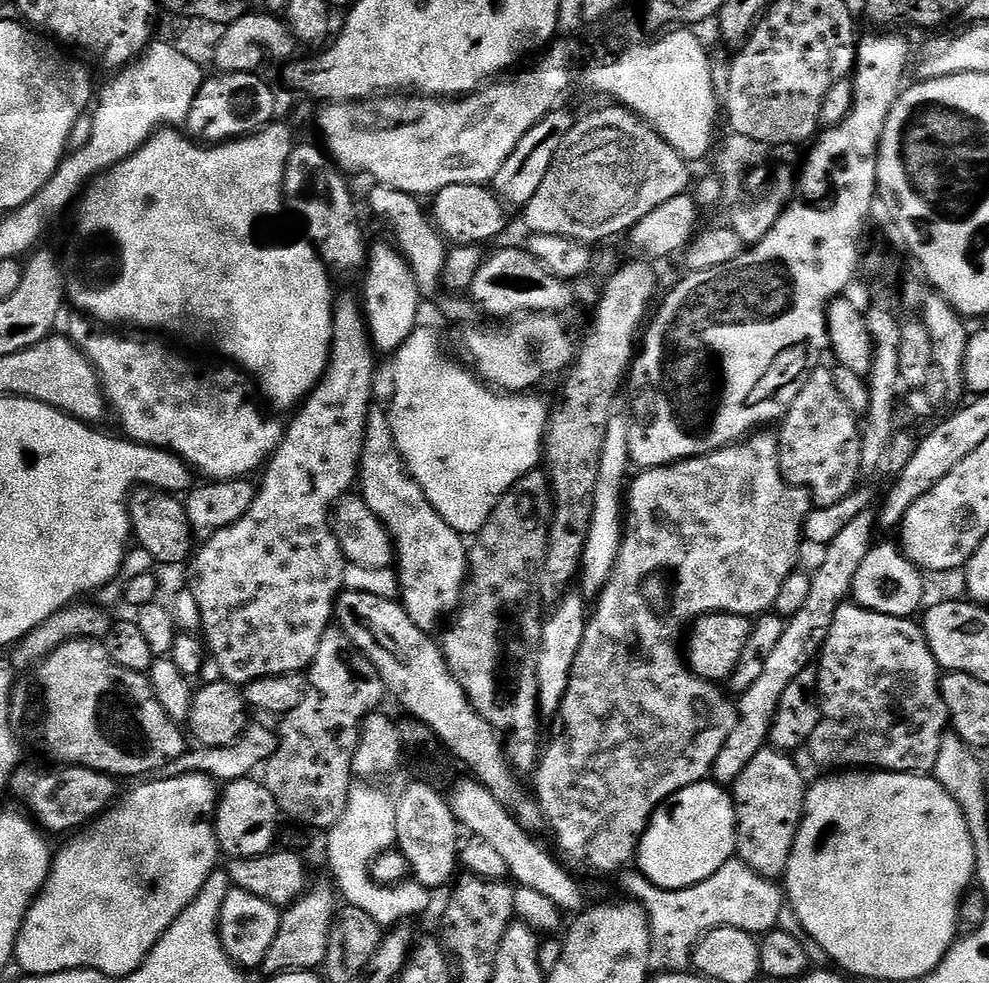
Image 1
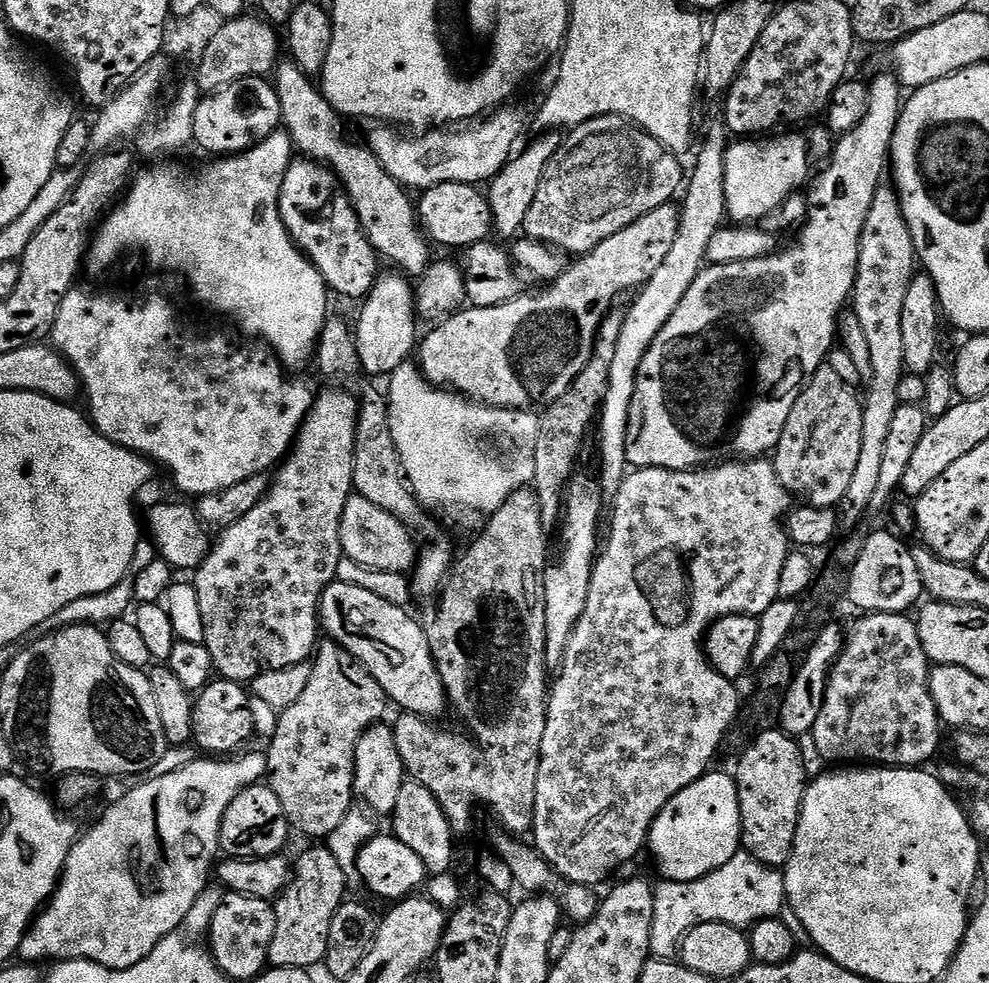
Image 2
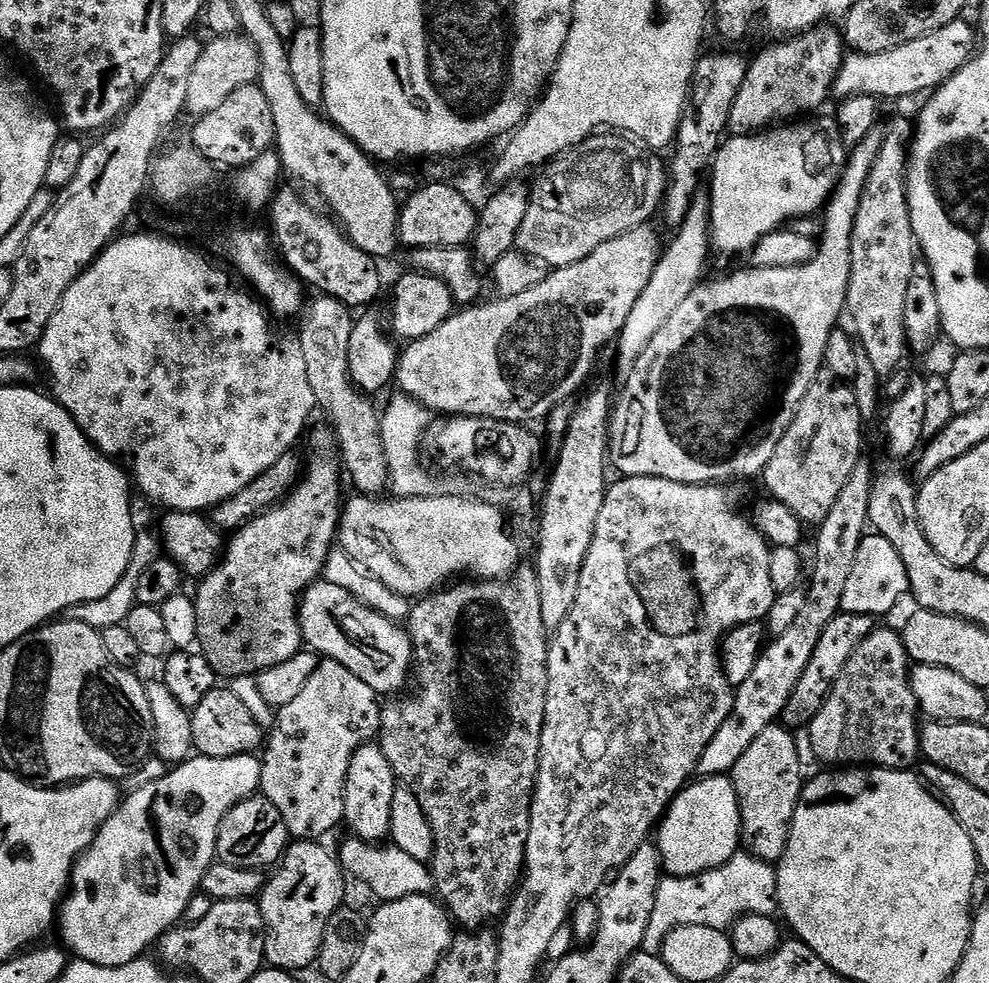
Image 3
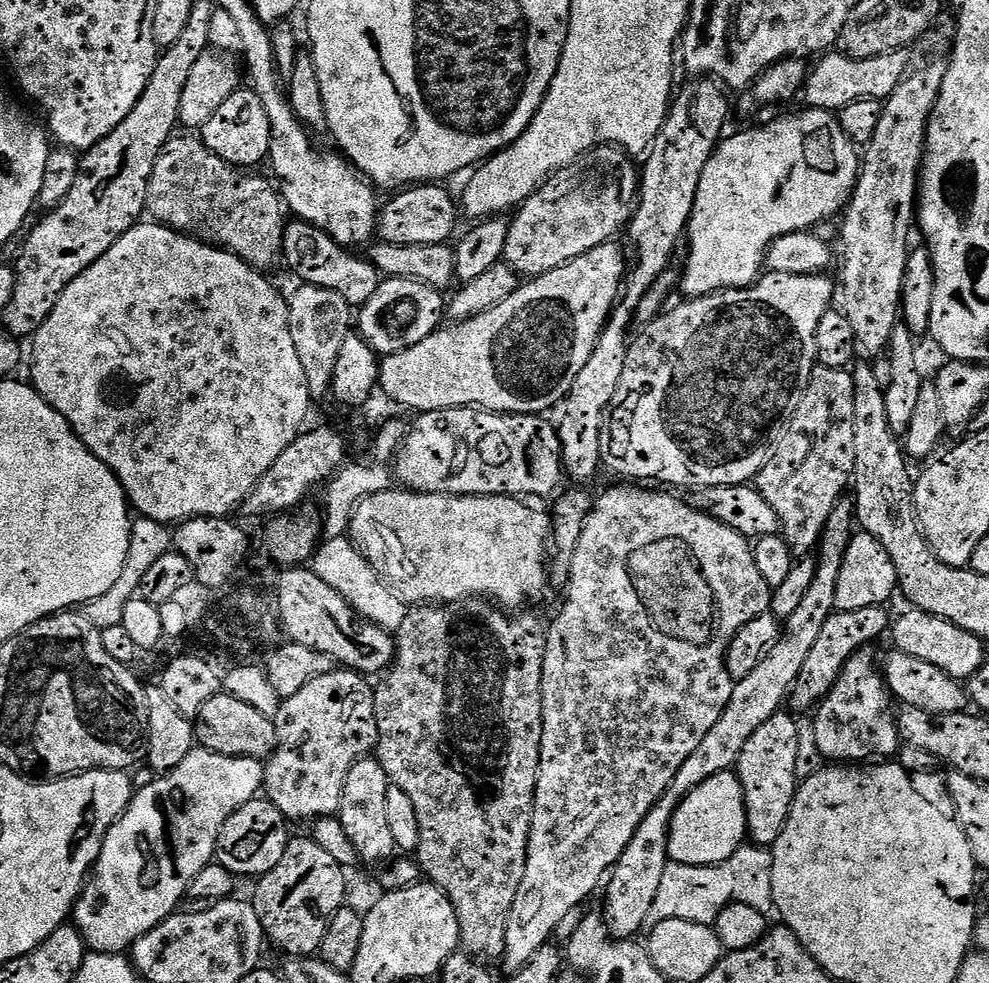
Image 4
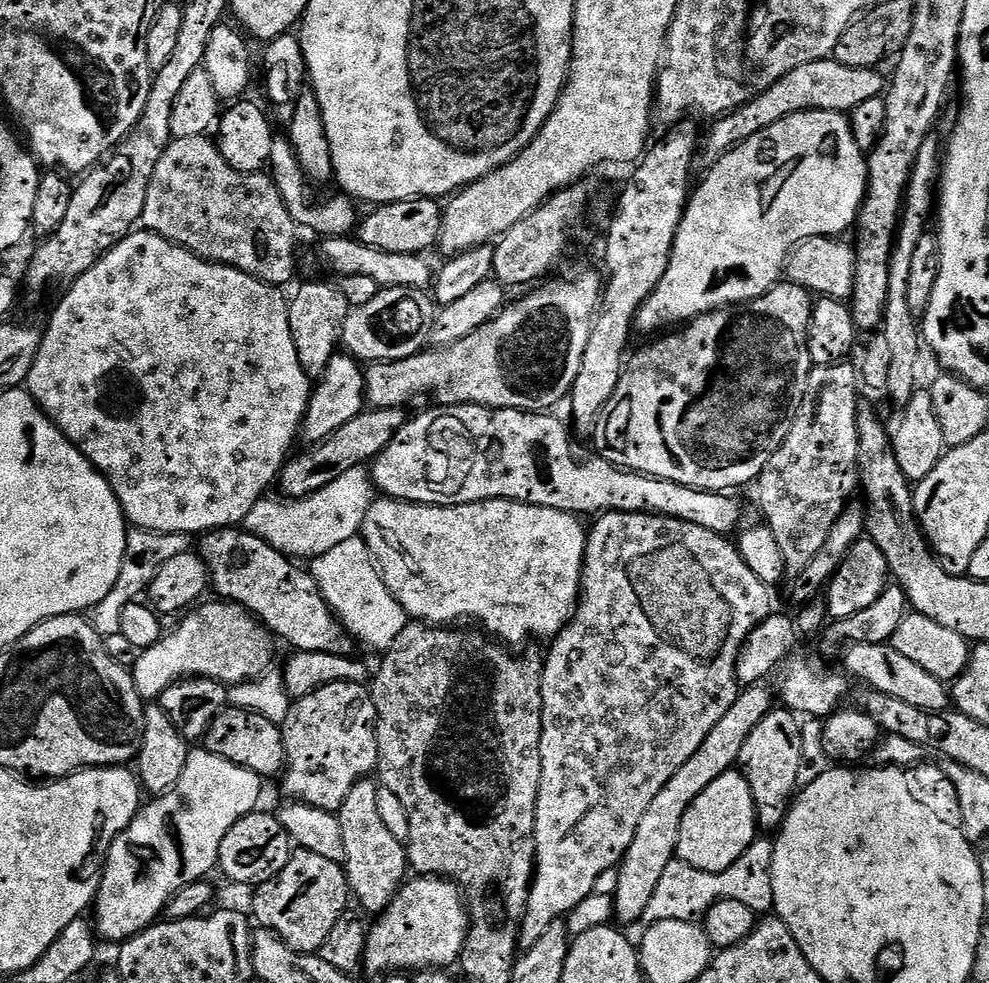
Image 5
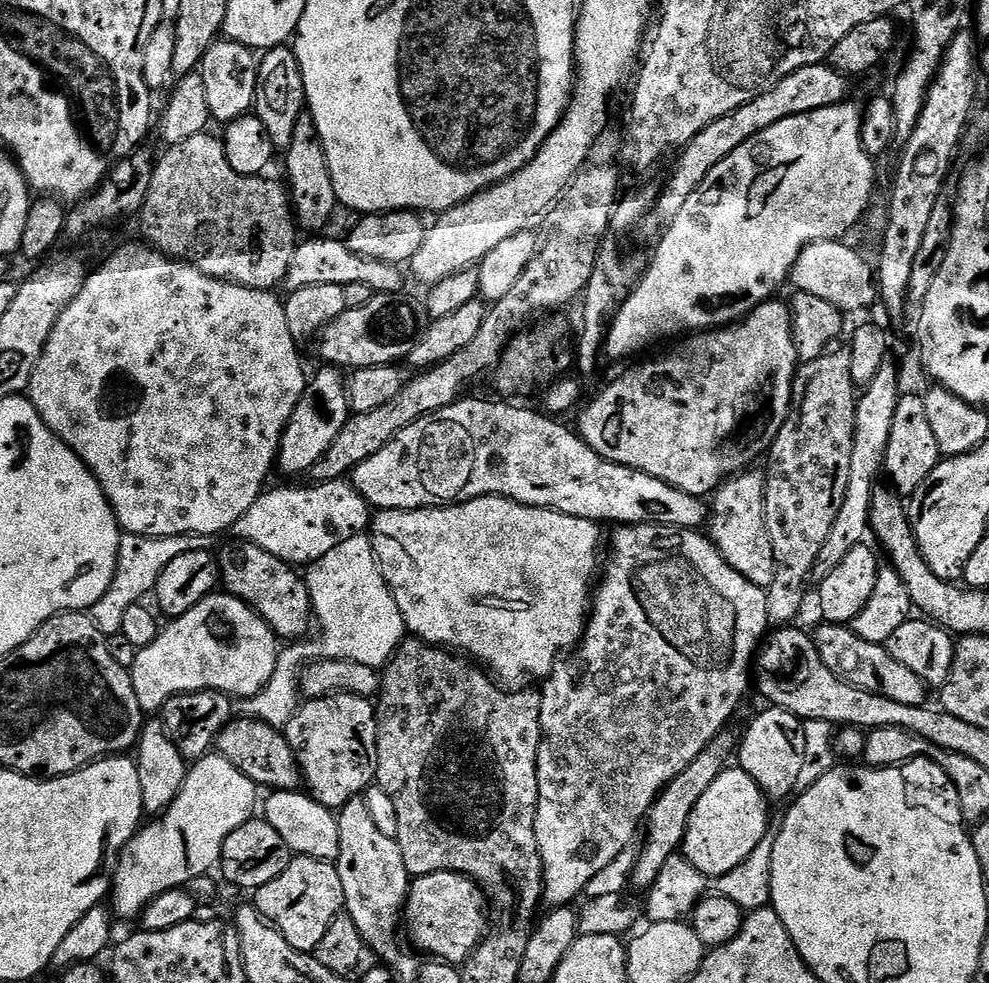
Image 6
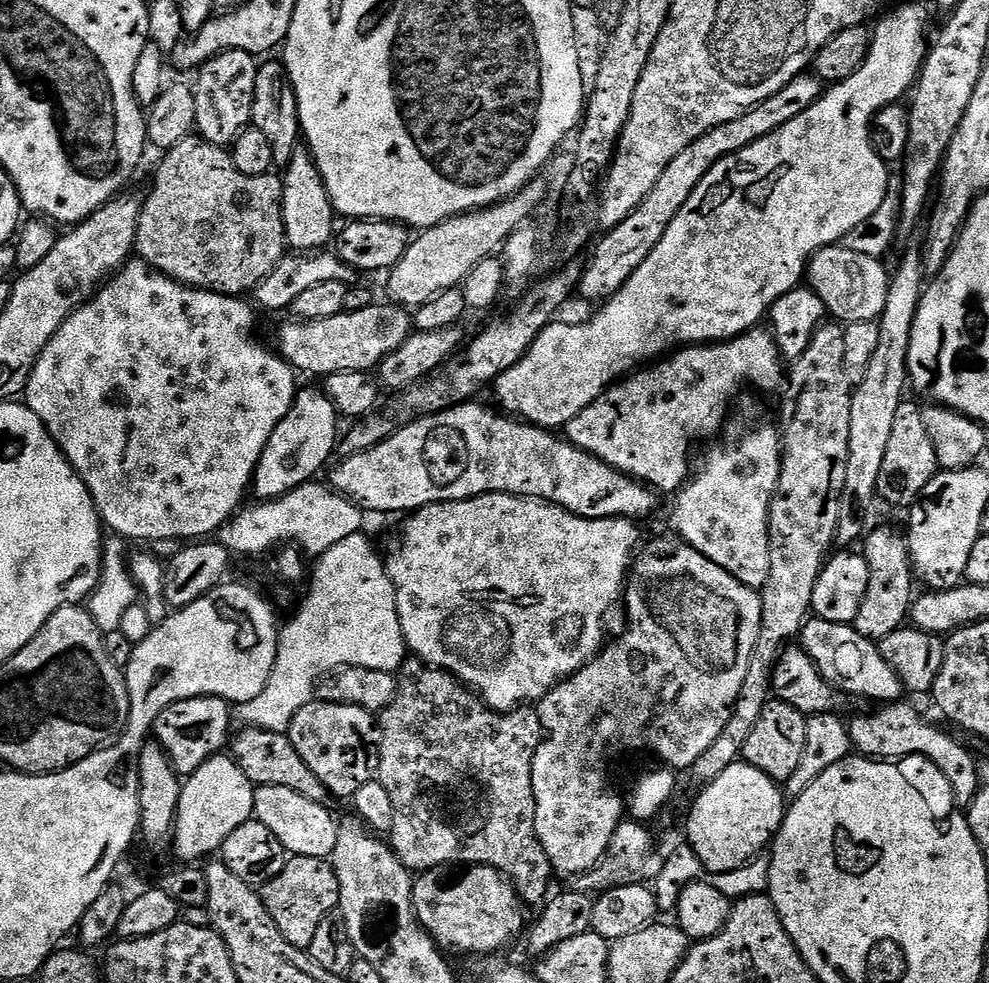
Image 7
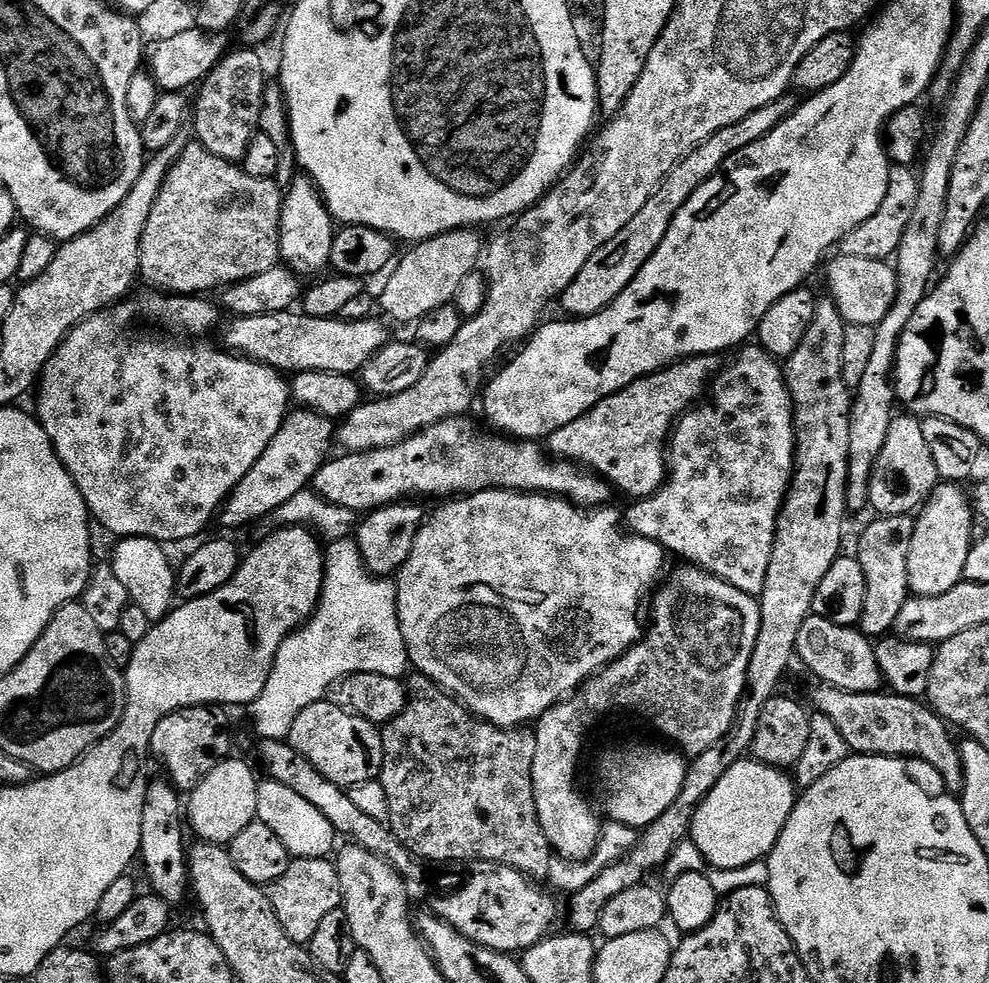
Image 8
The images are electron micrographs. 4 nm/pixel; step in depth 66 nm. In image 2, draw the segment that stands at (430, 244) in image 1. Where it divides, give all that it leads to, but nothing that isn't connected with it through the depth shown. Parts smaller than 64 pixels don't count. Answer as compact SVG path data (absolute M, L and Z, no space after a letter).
M283 64L275 69L274 87L276 100L280 103L282 128L288 133L292 148L301 157L325 165L335 173L373 251L383 259L385 256L390 263L397 264L401 273L412 278L423 276L430 263L430 244L418 223L418 212L413 201L412 204L408 201L409 193L397 184L390 173L384 171L367 147L358 148L344 137L340 129L341 117L324 100L319 87L295 64Z

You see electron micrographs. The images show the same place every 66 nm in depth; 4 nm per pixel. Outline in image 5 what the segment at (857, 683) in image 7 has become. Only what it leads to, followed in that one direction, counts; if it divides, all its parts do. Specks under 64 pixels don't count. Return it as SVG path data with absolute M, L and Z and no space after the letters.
M850 644L847 645L844 656L843 671L853 681L865 680L867 687L873 692L890 694L890 698L902 698L910 706L918 706L918 710L927 712L943 712L950 704L950 688L945 681L934 678L934 674L926 674L922 666L910 662L898 650L886 644Z

